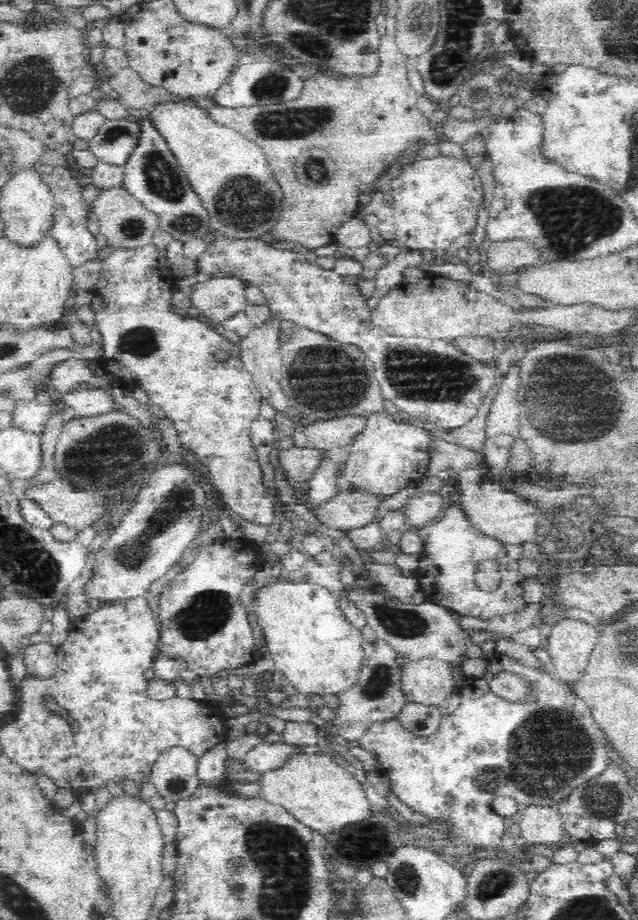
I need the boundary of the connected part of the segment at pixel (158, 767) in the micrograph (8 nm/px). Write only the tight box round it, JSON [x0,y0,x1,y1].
[148,745,199,805]

